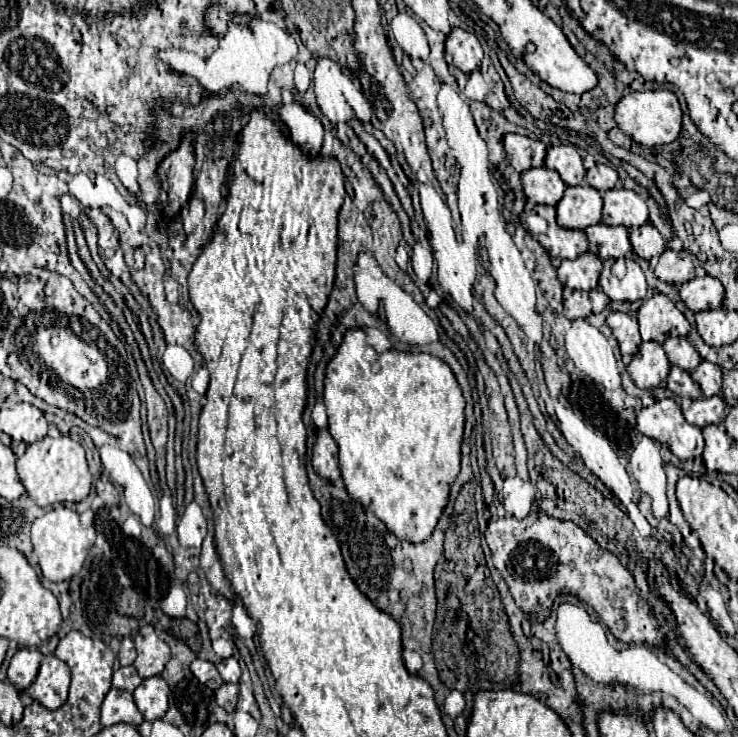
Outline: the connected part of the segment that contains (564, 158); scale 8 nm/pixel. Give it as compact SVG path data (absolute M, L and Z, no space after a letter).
M559 144L551 146L545 156L545 166L549 170L559 172L563 182L567 186L577 186L585 178L585 168L579 152L575 150L573 144Z

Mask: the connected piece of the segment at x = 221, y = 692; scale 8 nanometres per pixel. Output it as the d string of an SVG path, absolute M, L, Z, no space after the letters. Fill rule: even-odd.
M223 684L223 686L215 692L217 704L219 704L223 710L227 710L227 712L233 712L233 710L235 710L237 696L239 696L239 684Z

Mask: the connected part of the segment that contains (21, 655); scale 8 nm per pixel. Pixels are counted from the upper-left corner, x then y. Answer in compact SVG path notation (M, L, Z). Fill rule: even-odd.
M19 650L15 652L15 656L9 662L7 668L7 678L9 682L23 692L23 688L29 688L35 682L35 676L39 672L39 664L43 660L43 654L39 650Z

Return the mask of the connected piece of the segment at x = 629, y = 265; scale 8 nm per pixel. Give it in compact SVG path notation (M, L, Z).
M631 258L605 260L603 272L599 276L599 286L611 300L635 302L647 294L645 274Z

